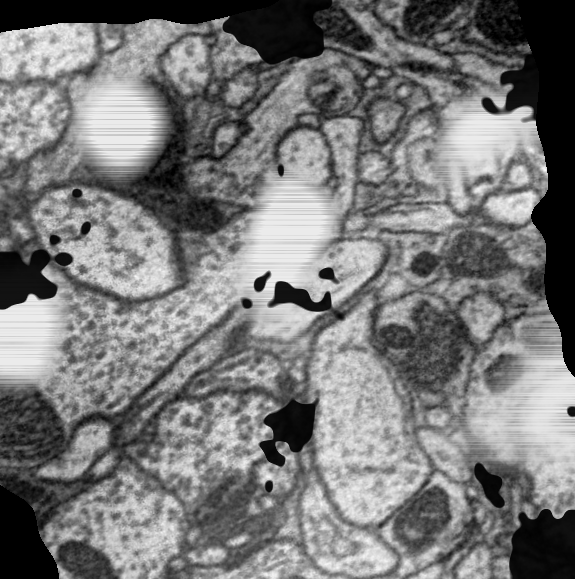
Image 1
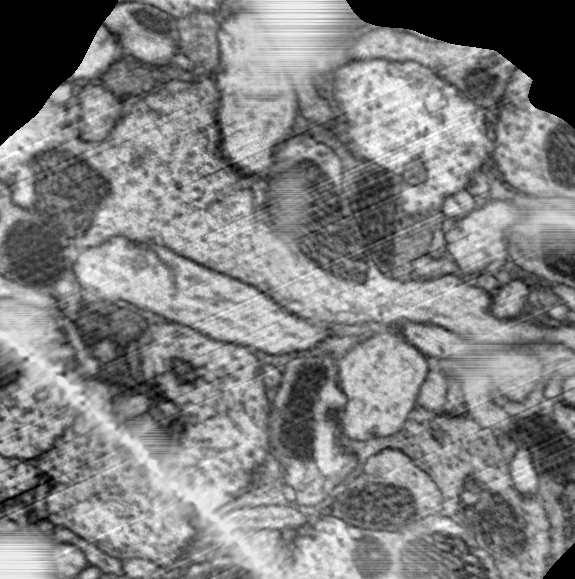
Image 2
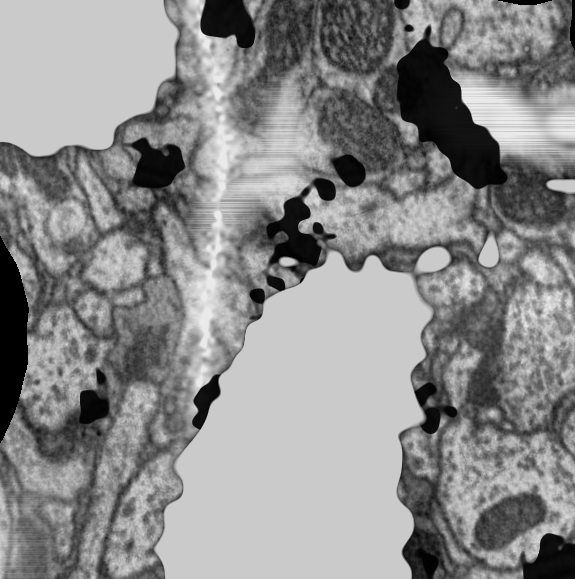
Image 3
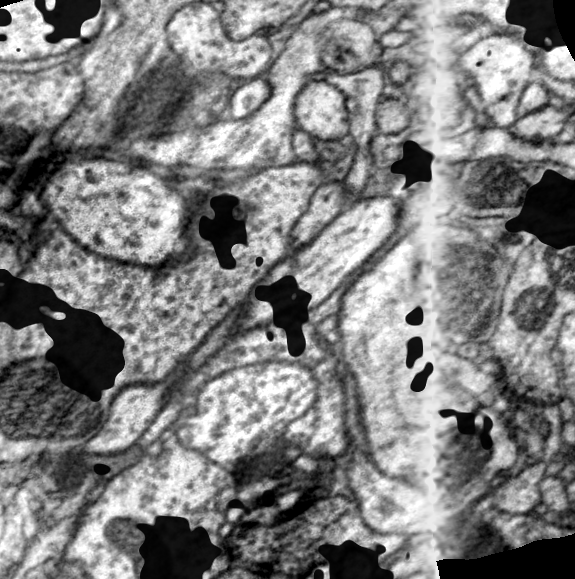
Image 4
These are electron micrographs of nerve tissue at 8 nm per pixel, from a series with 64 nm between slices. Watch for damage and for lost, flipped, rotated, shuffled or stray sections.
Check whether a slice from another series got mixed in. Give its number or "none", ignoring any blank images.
none

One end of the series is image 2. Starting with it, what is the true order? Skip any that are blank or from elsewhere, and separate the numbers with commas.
2, 3, 4, 1

